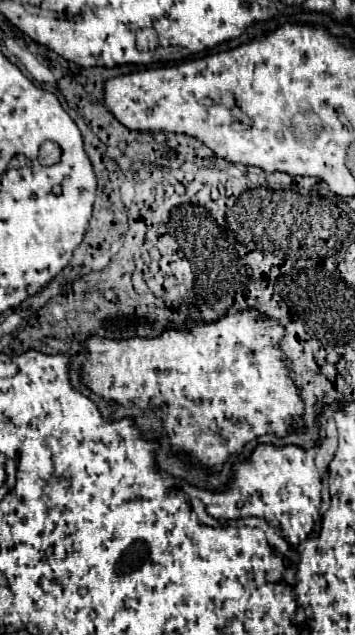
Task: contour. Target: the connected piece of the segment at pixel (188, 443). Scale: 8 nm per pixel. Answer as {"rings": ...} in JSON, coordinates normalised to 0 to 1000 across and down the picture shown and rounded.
{"rings":[[[656,483],[634,499],[623,499],[623,506],[589,509],[561,521],[476,521],[437,534],[375,531],[375,537],[296,537],[262,531],[251,534],[251,543],[239,543],[251,562],[234,581],[234,600],[262,619],[341,638],[448,635],[465,679],[493,691],[493,707],[538,710],[538,720],[555,729],[617,742],[628,726],[656,710],[679,710],[696,694],[746,682],[803,688],[820,669],[854,669],[854,628],[792,565],[792,524],[792,509],[730,499],[713,487],[668,490]]]}

